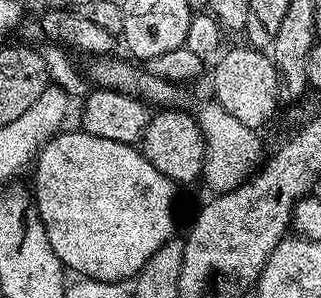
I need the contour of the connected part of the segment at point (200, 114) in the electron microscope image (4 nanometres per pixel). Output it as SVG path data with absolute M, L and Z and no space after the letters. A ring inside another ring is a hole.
M209 100L202 103L200 107L195 107L194 113L196 123L200 126L204 137L203 181L208 181L212 192L238 189L261 165L259 138L261 135L246 124L242 124L242 120L230 116L230 112L226 112L226 108L222 108L222 104L215 100Z

